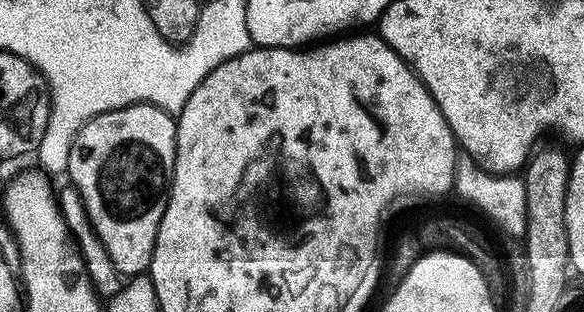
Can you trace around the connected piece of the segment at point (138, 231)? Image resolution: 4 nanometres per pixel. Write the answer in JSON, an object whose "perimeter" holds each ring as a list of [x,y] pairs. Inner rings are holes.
{"perimeter":[[[138,103],[134,107],[96,117],[87,127],[83,127],[72,145],[69,182],[79,191],[92,229],[123,277],[145,276],[149,272],[156,237],[160,233],[160,221],[164,221],[166,202],[170,199],[177,152],[178,124],[175,116],[150,103]]]}

